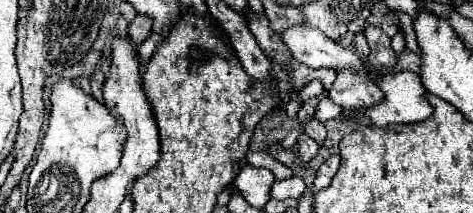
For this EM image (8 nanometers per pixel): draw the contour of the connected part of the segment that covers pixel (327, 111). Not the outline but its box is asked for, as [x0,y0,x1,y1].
[315,98,342,122]

